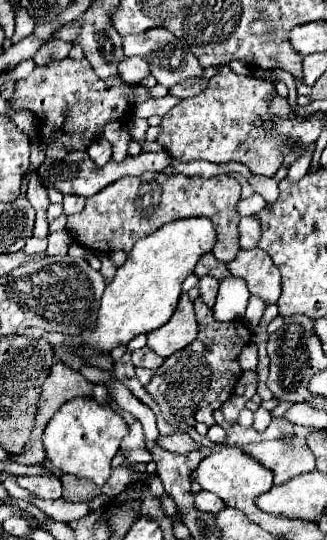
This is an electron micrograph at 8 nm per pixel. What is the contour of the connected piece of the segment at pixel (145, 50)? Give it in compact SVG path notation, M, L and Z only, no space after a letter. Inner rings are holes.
M149 28L149 30L141 32L141 34L123 36L123 54L125 56L143 56L149 62L151 74L165 88L171 88L173 84L177 84L181 80L187 80L187 78L203 74L203 68L199 66L197 58L191 54L191 50L187 50L187 46L183 46L175 38L175 34L169 32L167 28Z

